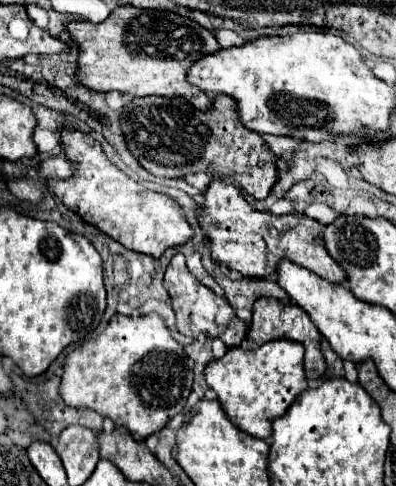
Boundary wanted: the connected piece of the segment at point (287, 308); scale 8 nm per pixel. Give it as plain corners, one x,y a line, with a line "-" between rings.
260,297
256,303
254,303
254,309
252,309
254,317
252,317
252,325
246,333
246,341
248,341
248,347
250,349
256,349
264,343
268,343
272,340
287,339
290,341
298,341
304,345
306,349
306,357
304,357
304,371
306,371
306,379
322,379
324,377
324,371
326,371
326,363
324,363
324,357
320,353
320,331
316,329
316,325
310,321
310,317
306,315
306,311
294,303
284,303
284,301
278,301
274,297

